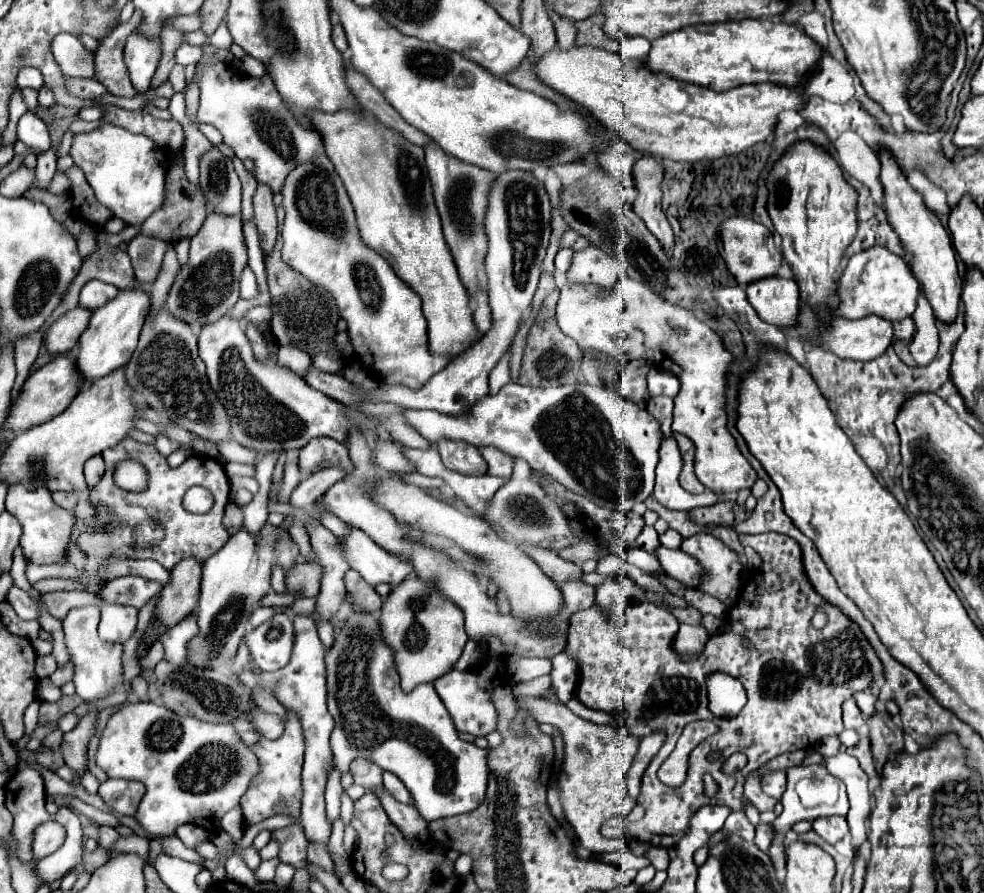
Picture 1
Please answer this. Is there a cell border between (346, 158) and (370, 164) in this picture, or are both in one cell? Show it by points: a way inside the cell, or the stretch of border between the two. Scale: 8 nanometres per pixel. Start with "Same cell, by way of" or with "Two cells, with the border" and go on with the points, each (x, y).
Same cell, by way of (358, 160)

